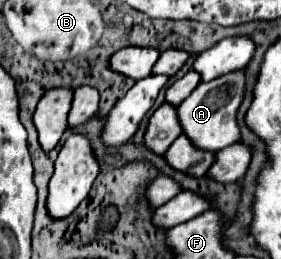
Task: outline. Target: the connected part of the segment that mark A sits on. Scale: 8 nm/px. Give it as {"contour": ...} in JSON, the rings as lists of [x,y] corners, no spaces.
{"contour":[[[242,69],[236,73],[228,73],[228,77],[220,77],[216,81],[198,85],[176,109],[182,133],[192,141],[192,145],[196,149],[202,151],[210,151],[210,153],[218,153],[226,147],[230,147],[232,143],[238,141],[240,131],[238,131],[238,123],[236,123],[236,111],[242,103],[242,95],[244,95],[244,73]]]}

